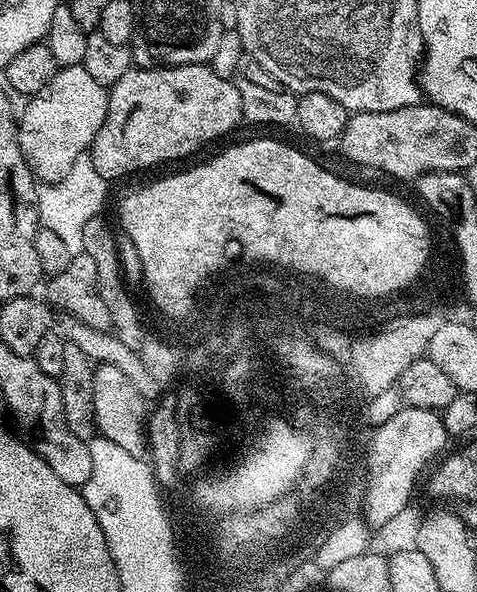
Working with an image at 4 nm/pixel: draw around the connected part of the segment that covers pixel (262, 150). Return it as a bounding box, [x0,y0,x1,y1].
[120,137,425,314]

